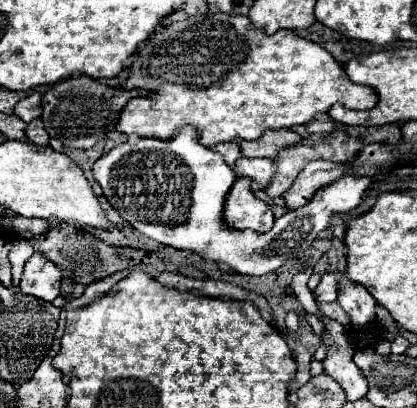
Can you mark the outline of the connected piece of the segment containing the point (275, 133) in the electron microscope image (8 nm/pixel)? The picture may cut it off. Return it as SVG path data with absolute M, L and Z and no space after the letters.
M264 130L258 140L242 140L240 150L246 158L274 158L282 148L296 144L300 140L292 130Z

